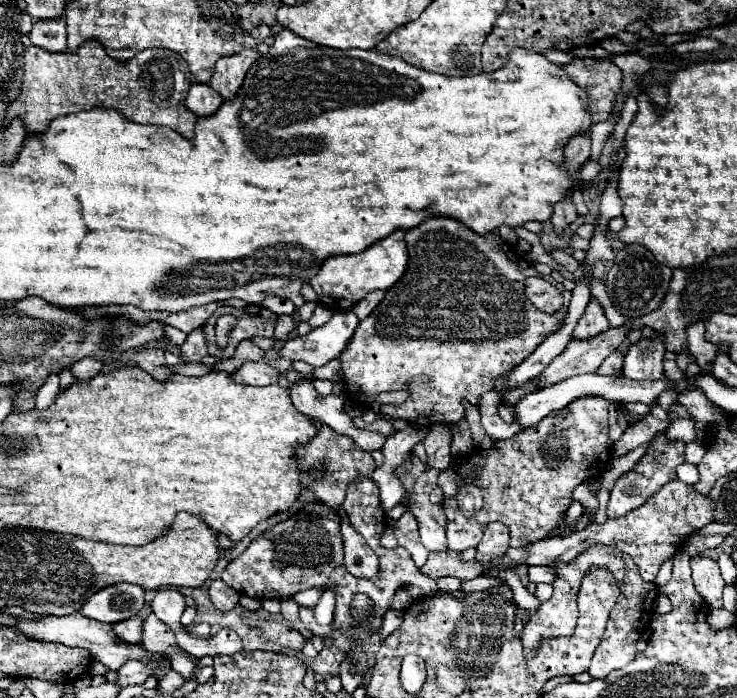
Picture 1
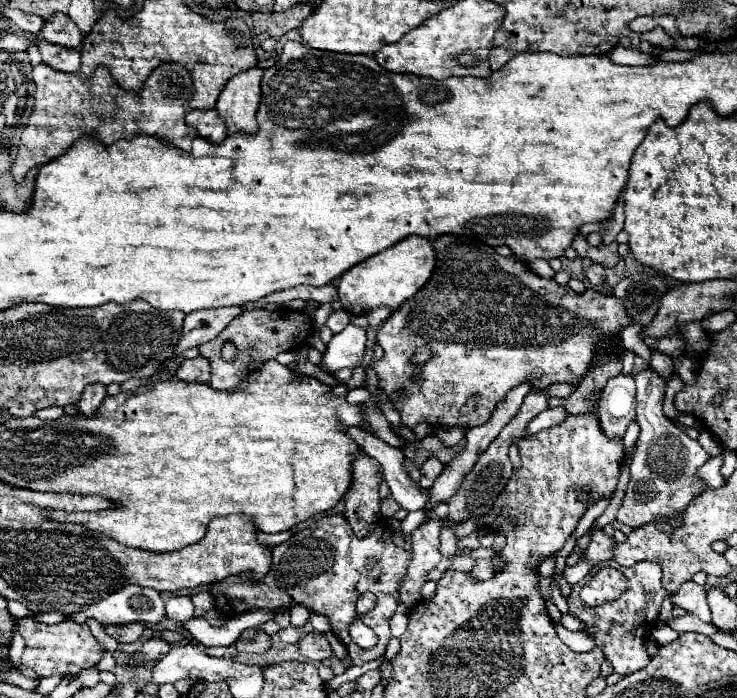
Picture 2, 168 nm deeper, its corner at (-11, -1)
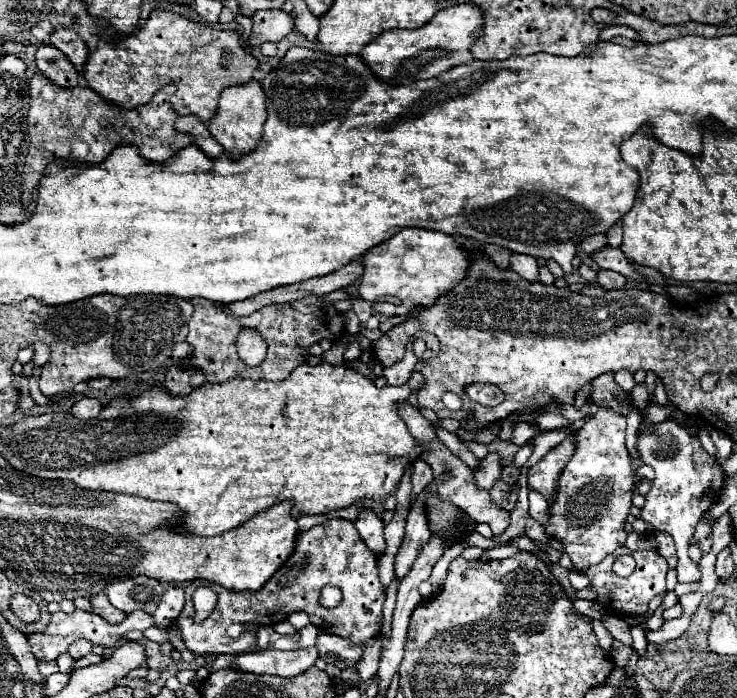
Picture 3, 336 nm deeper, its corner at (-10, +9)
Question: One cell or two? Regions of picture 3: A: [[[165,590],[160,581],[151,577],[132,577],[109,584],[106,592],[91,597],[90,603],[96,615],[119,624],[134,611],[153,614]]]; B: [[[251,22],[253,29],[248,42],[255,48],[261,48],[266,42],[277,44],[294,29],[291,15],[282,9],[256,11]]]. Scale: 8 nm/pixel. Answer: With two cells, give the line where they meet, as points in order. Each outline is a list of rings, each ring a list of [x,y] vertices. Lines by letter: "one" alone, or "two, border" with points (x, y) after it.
A: two, border (106, 592), (107, 599), (114, 606), (127, 613)
B: one

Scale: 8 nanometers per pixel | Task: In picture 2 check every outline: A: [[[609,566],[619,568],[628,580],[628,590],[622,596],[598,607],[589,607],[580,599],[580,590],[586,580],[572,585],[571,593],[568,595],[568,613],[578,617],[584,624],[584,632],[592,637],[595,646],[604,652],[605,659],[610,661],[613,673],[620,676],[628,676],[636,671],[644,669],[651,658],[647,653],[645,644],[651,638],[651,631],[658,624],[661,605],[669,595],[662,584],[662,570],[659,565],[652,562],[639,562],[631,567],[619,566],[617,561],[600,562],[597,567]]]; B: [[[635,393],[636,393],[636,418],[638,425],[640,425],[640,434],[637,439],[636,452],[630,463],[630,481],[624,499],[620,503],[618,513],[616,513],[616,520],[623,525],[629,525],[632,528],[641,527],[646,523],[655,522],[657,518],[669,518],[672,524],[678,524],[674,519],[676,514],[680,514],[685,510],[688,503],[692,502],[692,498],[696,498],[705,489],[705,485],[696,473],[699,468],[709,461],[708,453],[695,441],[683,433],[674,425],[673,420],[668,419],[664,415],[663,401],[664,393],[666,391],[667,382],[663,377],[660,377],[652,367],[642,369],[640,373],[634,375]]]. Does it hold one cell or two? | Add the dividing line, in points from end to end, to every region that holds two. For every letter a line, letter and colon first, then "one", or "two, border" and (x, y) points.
A: one
B: one

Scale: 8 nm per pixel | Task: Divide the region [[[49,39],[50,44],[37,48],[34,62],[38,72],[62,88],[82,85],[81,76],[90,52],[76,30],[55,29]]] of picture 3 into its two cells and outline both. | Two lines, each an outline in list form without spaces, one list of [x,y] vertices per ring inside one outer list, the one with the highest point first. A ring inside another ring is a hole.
[[[55,29],[49,39],[50,44],[63,53],[67,60],[71,61],[72,66],[77,70],[78,76],[81,77],[90,52],[87,50],[86,44],[79,38],[76,30]]]
[[[51,44],[37,48],[34,62],[38,72],[56,86],[69,89],[82,85],[81,77],[71,61]]]

